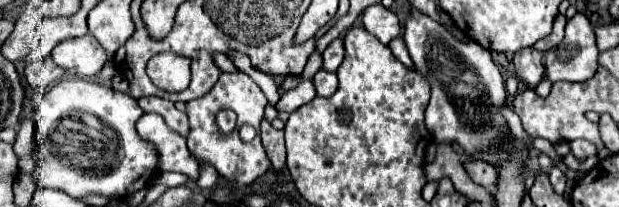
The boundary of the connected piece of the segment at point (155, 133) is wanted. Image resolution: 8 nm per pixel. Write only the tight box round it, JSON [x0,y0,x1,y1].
[137,114,199,178]

